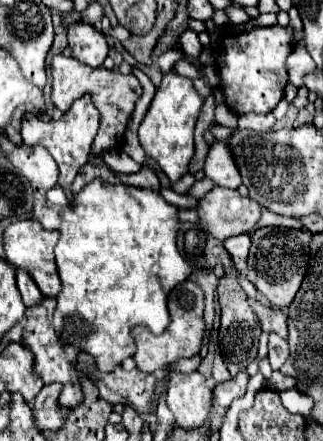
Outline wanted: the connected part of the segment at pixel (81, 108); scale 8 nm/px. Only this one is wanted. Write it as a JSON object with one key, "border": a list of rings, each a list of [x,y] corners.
{"border":[[[82,97],[78,101],[74,101],[74,105],[60,117],[60,119],[50,119],[50,121],[42,121],[38,115],[34,113],[26,113],[24,119],[22,119],[22,141],[26,145],[44,145],[50,155],[54,157],[54,161],[58,163],[60,167],[60,179],[58,179],[58,185],[64,189],[66,197],[70,199],[72,197],[72,181],[76,177],[76,173],[80,171],[82,165],[88,163],[88,157],[90,157],[90,145],[96,137],[96,131],[98,131],[98,125],[100,125],[100,113],[96,111],[96,107],[92,105],[90,97]]]}

